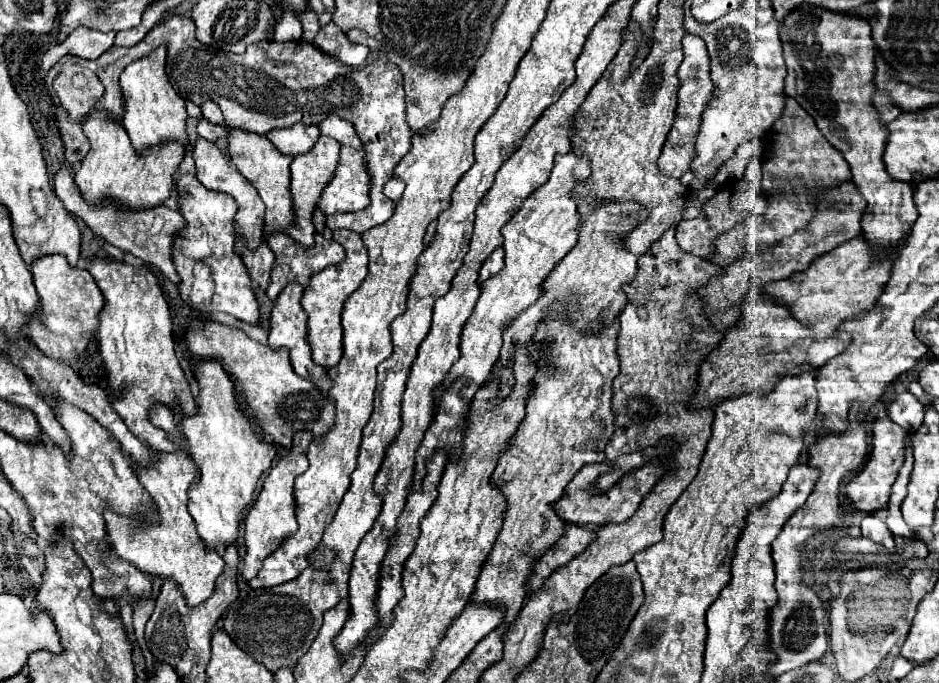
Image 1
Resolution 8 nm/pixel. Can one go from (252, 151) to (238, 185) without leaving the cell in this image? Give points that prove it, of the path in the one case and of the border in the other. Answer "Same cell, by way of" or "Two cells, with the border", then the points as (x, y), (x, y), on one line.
Two cells, with the border (227, 155), (230, 162), (237, 168), (237, 171), (247, 181), (251, 182), (251, 185), (257, 189), (259, 197), (263, 200), (263, 233), (265, 237)

